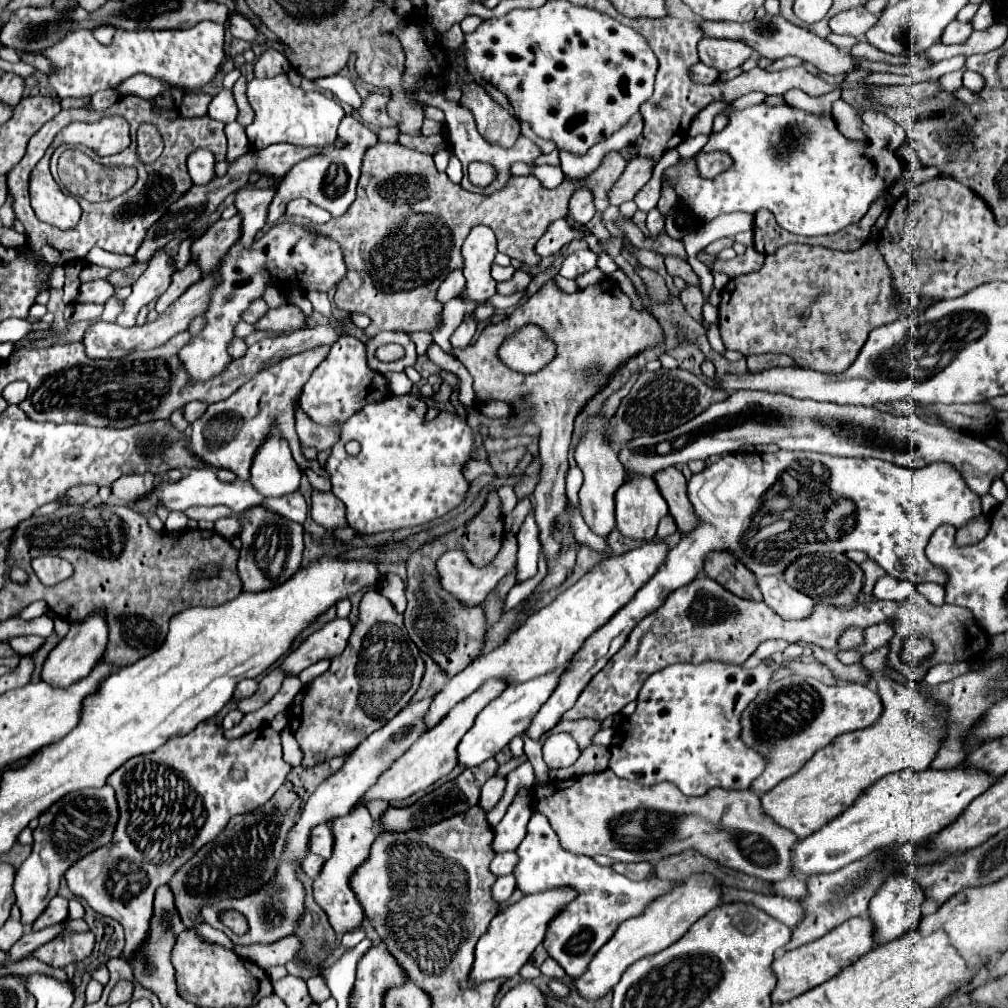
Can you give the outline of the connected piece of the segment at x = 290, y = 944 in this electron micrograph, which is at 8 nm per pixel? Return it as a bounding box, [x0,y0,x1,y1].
[232,937,302,967]

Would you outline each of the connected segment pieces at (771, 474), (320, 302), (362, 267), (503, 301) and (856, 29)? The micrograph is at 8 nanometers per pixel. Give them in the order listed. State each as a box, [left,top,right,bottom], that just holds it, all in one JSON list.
[[526,451,982,741],[308,291,336,321],[314,143,626,337],[488,290,526,310],[829,7,878,38]]

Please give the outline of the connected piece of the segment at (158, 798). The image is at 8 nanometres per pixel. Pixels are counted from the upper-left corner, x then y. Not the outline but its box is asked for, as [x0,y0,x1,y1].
[66,723,290,955]

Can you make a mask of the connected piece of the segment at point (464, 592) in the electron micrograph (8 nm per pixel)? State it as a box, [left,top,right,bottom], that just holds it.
[438,533,518,607]

